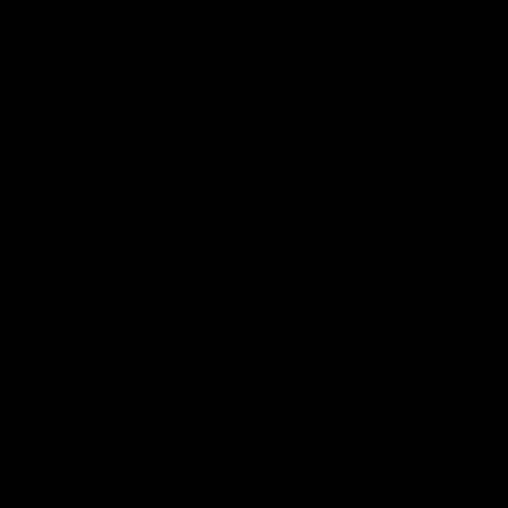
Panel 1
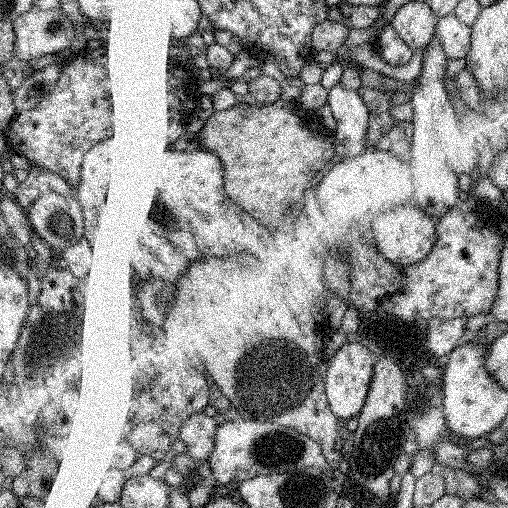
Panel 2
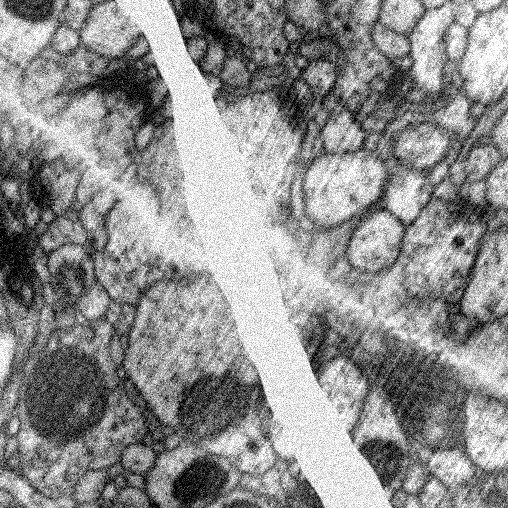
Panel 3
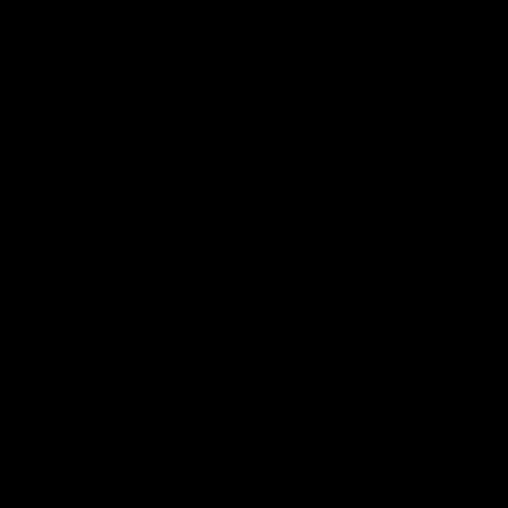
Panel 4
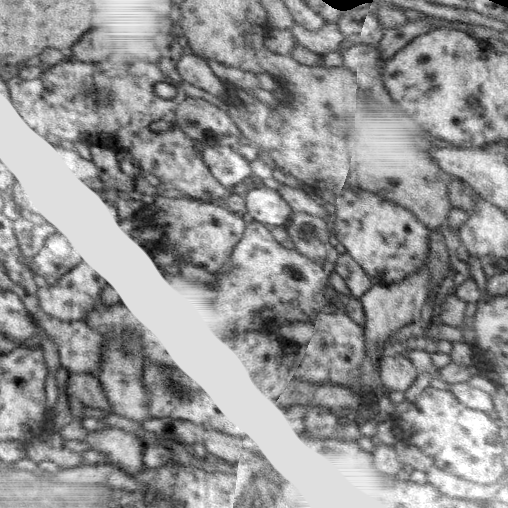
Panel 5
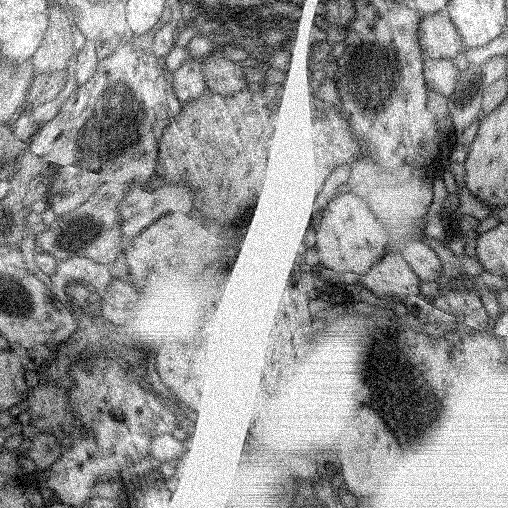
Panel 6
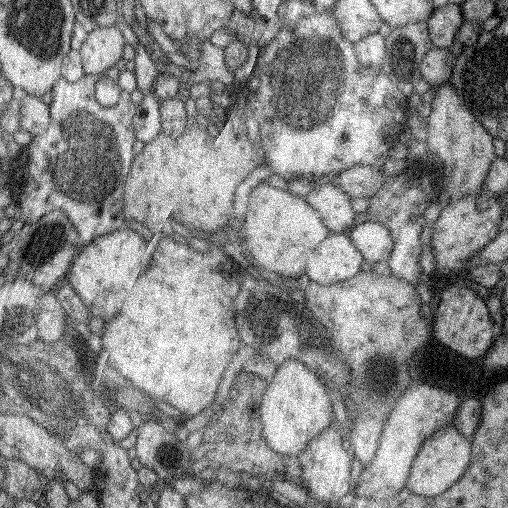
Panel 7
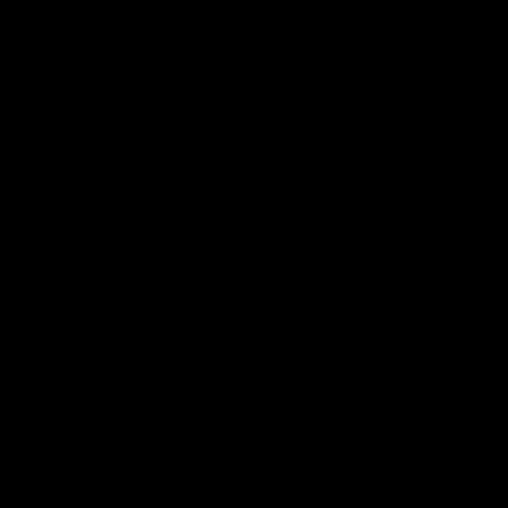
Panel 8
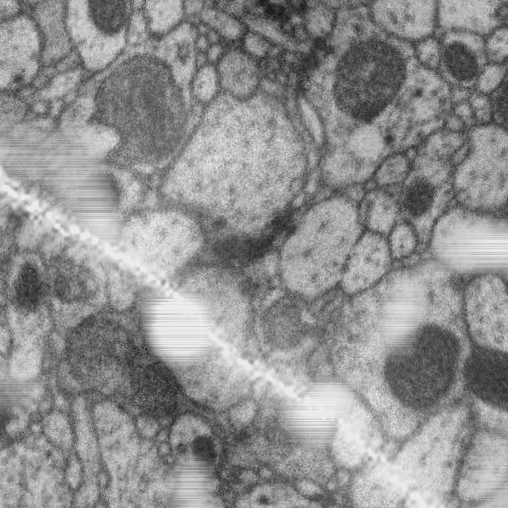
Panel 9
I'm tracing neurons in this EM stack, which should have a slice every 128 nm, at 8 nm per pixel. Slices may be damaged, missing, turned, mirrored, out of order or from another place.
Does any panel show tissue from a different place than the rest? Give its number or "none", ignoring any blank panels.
5

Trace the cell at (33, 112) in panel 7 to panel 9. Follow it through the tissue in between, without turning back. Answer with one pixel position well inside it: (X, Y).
(61, 83)

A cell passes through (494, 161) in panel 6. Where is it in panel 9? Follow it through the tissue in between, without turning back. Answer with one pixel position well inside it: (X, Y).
(486, 179)

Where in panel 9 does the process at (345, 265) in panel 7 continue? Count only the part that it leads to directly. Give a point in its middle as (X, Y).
(368, 263)

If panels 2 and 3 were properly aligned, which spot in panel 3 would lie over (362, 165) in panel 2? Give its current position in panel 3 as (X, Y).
(347, 154)

